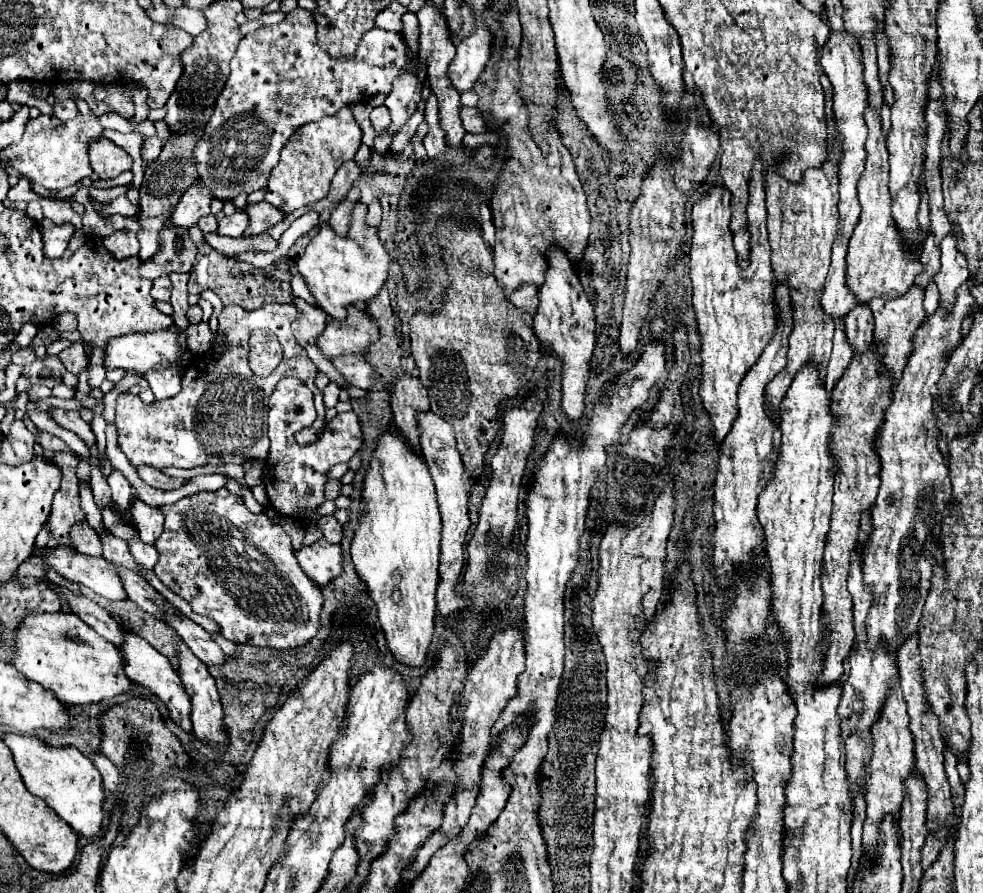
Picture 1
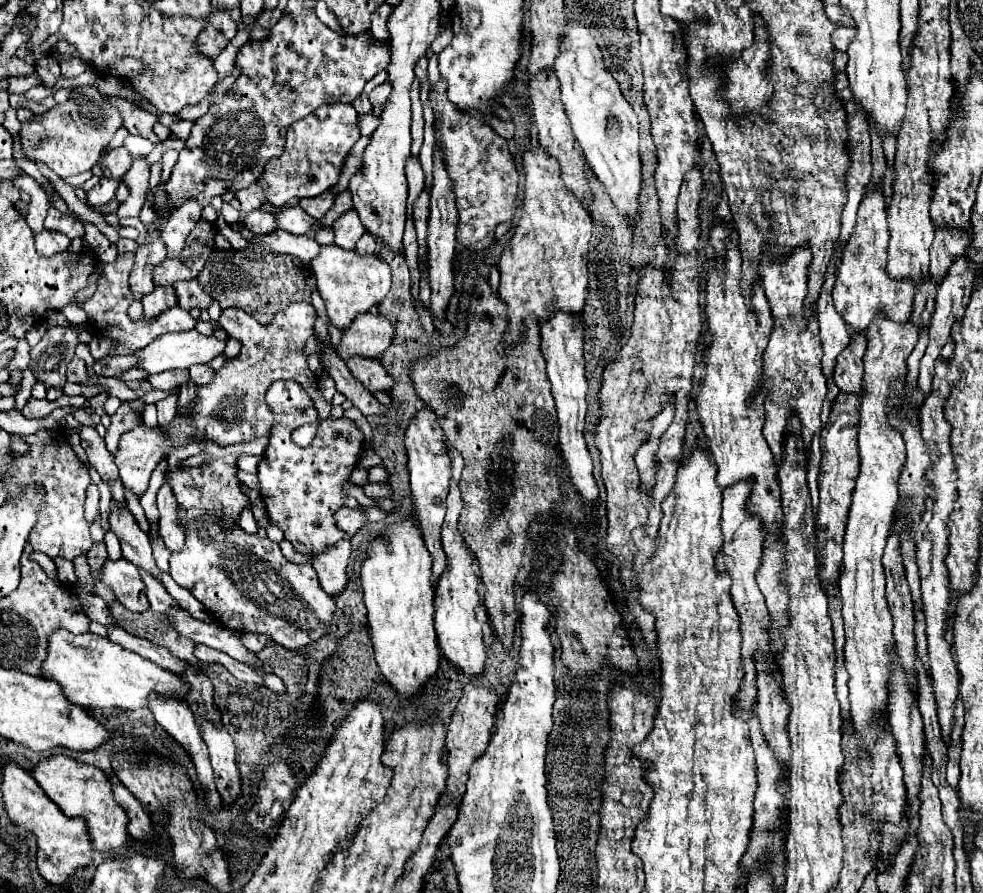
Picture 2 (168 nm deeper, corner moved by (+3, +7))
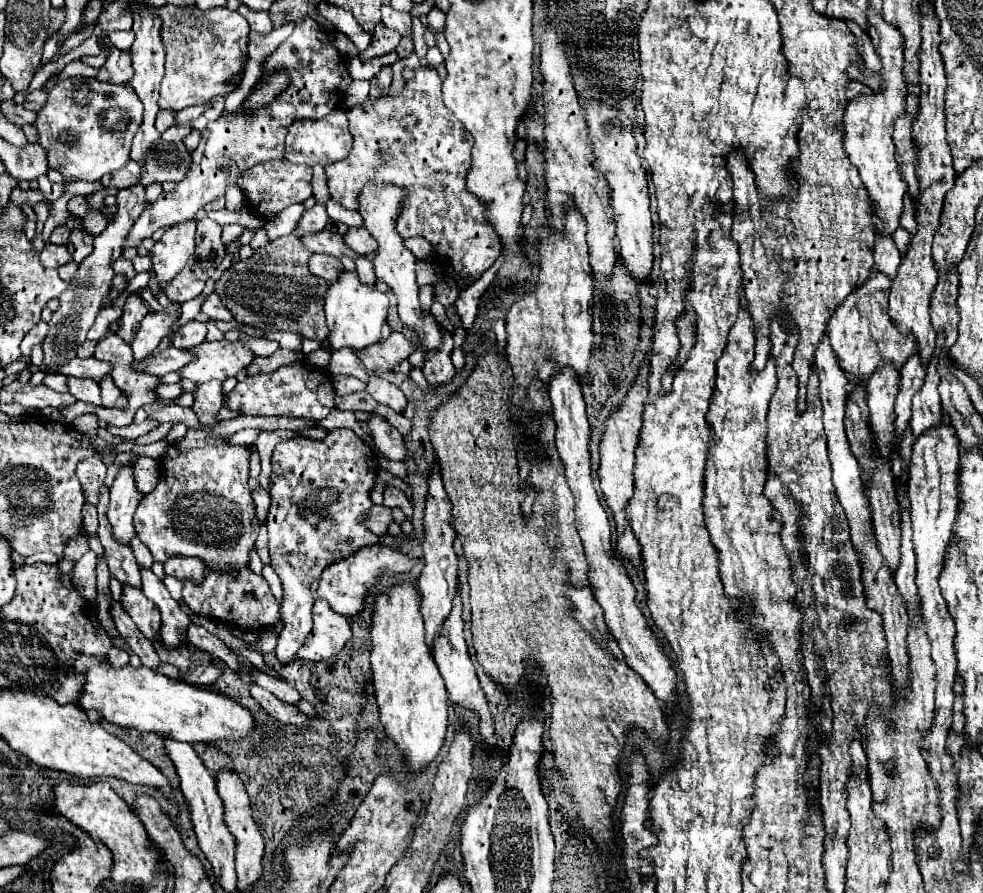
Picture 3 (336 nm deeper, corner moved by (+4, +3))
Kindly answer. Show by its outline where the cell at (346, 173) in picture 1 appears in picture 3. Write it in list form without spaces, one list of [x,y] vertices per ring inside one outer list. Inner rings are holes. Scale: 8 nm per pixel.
[[[316,203],[314,207],[310,207],[310,209],[304,211],[302,219],[300,219],[298,225],[296,225],[296,233],[298,233],[298,235],[318,233],[318,231],[325,229],[326,223],[328,223],[328,215],[326,215],[324,205]]]

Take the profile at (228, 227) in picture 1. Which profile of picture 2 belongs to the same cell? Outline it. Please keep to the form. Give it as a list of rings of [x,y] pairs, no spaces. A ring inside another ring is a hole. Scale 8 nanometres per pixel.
[[[263,209],[251,211],[249,217],[247,217],[247,221],[245,221],[245,227],[247,227],[253,235],[259,235],[259,233],[271,233],[271,231],[277,229],[273,215],[269,215],[269,213],[263,211]]]

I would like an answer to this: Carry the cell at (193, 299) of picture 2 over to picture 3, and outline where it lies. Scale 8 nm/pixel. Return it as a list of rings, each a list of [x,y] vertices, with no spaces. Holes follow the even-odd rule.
[[[212,293],[204,305],[202,305],[202,313],[206,313],[210,319],[220,319],[220,321],[232,321],[232,313],[226,309],[226,305],[222,305],[220,297],[216,293]]]

